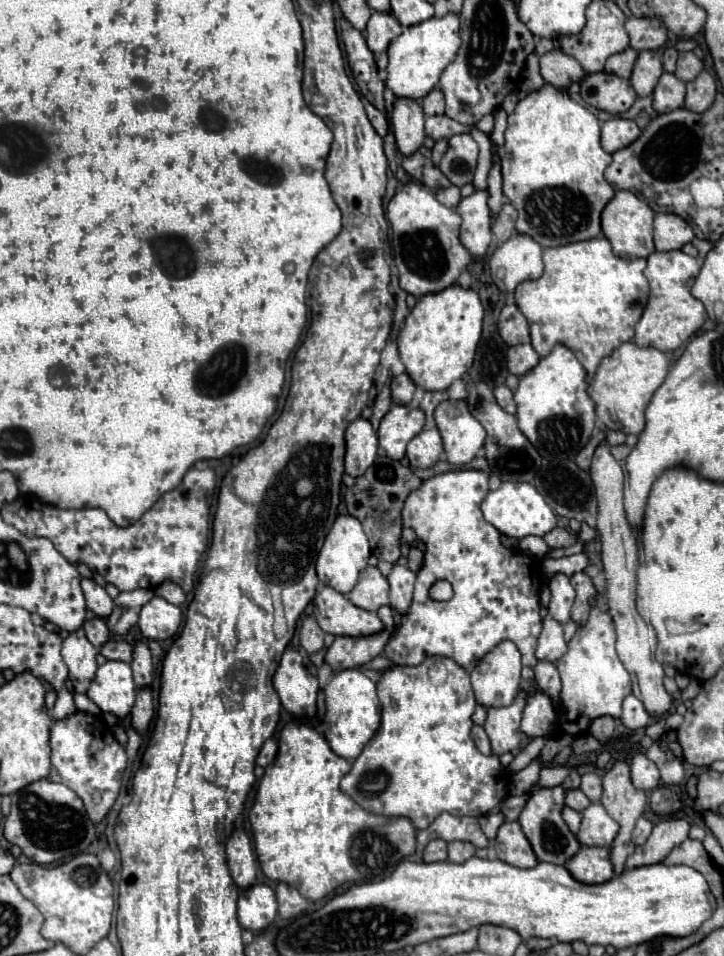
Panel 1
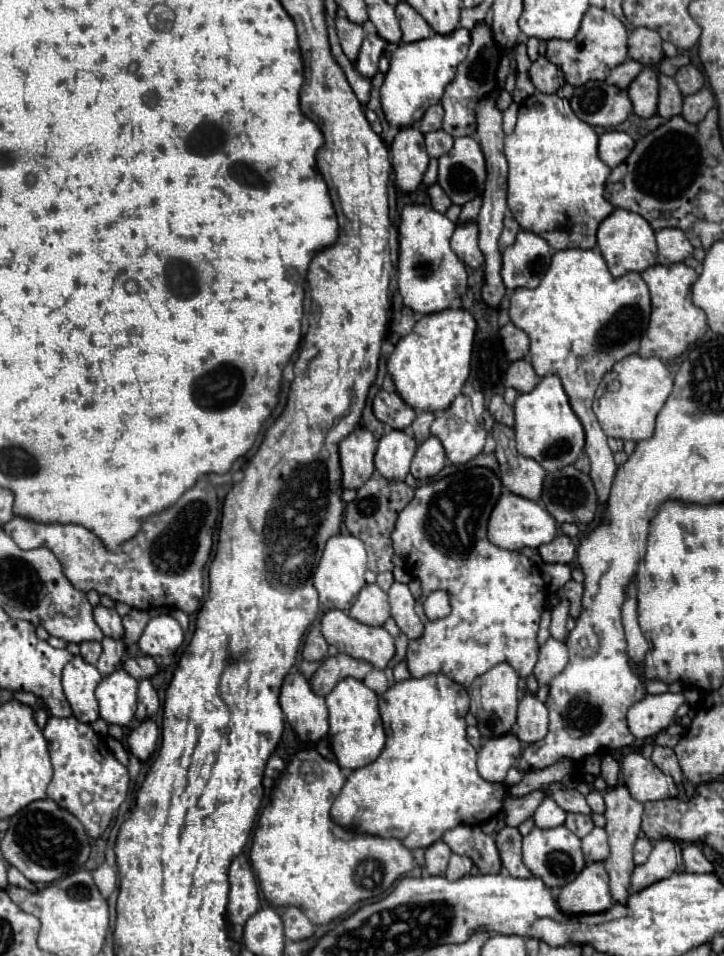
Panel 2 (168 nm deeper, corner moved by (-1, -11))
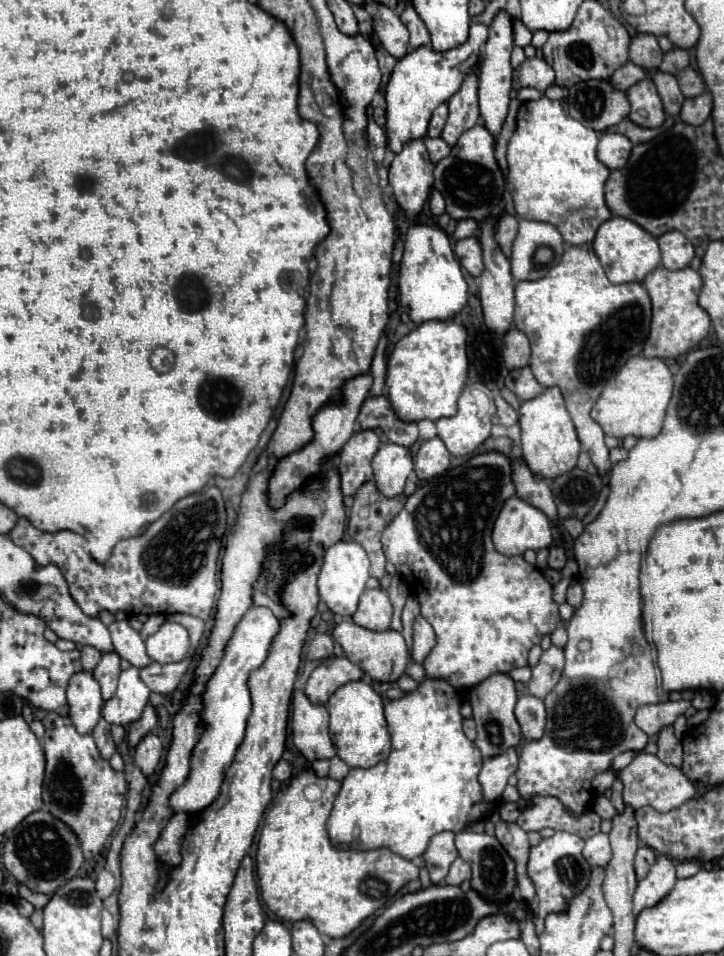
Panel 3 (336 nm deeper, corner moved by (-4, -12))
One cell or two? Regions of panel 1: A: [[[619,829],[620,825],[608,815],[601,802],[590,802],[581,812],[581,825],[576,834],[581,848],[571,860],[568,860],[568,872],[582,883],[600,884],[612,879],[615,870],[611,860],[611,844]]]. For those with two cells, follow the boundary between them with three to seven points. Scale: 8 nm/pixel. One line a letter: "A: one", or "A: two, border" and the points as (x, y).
A: two, border (581, 846), (596, 845), (610, 846)

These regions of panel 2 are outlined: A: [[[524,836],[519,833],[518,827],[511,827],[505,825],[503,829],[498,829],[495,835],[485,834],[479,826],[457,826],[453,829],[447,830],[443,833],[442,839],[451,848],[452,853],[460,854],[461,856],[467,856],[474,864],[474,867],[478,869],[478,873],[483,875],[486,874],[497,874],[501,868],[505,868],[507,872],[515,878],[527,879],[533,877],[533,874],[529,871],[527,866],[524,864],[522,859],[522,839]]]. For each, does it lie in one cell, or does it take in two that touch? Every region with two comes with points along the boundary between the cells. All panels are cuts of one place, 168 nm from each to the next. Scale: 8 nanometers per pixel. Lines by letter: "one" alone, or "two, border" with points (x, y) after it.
A: two, border (494, 835), (494, 842), (502, 867)

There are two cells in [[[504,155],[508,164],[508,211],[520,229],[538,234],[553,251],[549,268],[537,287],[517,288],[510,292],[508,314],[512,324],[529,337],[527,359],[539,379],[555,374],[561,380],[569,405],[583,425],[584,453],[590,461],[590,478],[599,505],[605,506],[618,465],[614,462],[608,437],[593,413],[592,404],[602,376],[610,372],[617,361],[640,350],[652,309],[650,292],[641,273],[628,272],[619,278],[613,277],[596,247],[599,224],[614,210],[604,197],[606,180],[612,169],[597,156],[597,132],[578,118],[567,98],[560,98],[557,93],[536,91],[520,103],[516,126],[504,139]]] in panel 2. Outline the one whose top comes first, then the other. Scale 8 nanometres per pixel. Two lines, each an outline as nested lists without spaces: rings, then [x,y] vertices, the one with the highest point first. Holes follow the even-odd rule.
[[[536,91],[529,98],[520,103],[518,108],[518,117],[516,126],[512,133],[505,136],[504,139],[504,155],[508,164],[508,191],[507,191],[507,204],[508,211],[511,211],[513,219],[519,223],[522,230],[534,232],[542,239],[549,243],[552,251],[568,250],[568,248],[581,248],[590,249],[597,248],[597,229],[602,220],[613,212],[613,205],[605,200],[604,189],[606,180],[611,172],[611,168],[605,161],[601,161],[601,157],[597,156],[597,132],[593,130],[593,126],[589,126],[585,121],[581,121],[578,116],[573,112],[569,100],[567,98],[560,98],[558,94],[545,94],[544,92]]]
[[[568,248],[568,250],[553,252],[549,268],[537,287],[517,288],[510,292],[509,296],[511,306],[508,314],[511,322],[515,327],[523,330],[530,340],[528,362],[533,365],[533,370],[539,379],[550,374],[559,377],[565,394],[569,397],[569,405],[583,425],[584,453],[590,461],[590,478],[594,484],[599,505],[605,506],[618,465],[614,462],[614,453],[609,448],[608,437],[593,413],[592,404],[602,376],[610,372],[617,361],[640,350],[640,341],[647,331],[652,309],[647,283],[638,272],[628,272],[619,278],[613,277],[598,248]]]

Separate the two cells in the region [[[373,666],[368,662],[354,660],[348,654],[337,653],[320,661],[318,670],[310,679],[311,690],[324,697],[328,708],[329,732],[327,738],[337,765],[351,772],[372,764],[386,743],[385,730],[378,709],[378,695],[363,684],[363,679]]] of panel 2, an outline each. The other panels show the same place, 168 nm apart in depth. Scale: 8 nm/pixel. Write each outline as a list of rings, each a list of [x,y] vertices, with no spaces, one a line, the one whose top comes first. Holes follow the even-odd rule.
[[[348,654],[325,657],[310,679],[311,690],[319,697],[327,697],[341,680],[350,677],[363,681],[372,668],[368,662],[354,660]]]
[[[345,678],[337,683],[325,699],[328,708],[329,732],[327,738],[337,765],[351,772],[372,764],[386,743],[385,730],[378,709],[378,695],[367,688],[362,680]]]

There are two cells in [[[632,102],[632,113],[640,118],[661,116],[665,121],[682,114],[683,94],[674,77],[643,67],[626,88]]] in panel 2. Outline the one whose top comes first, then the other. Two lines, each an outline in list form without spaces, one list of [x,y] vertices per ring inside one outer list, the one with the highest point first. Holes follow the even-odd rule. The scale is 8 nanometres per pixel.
[[[643,67],[626,88],[632,102],[632,113],[640,118],[658,115],[658,73],[657,68]]]
[[[658,73],[658,116],[665,121],[682,114],[683,94],[674,77]]]

